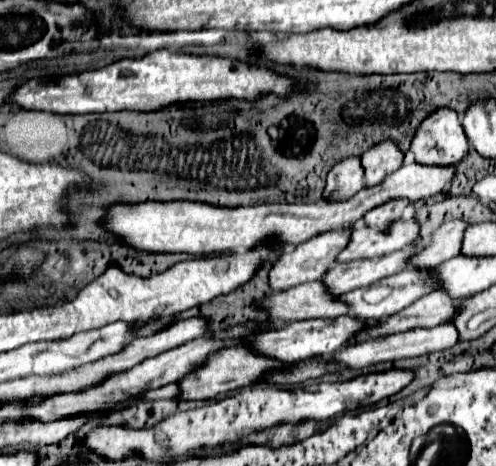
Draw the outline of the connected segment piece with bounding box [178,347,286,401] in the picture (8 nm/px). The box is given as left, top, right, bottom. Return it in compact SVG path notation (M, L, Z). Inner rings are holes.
M244 347L222 349L222 353L214 353L214 357L210 357L210 361L206 361L206 365L192 369L188 377L178 379L178 387L180 387L178 401L208 401L220 393L256 385L266 371L280 369L280 367L286 367L286 363L254 355L254 353L250 353L250 349L244 349Z

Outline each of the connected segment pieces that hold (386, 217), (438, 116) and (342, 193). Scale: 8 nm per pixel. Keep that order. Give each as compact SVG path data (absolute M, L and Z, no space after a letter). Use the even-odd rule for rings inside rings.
M394 199L394 201L380 205L380 207L374 207L372 211L366 213L364 223L368 227L376 227L376 229L390 229L390 225L402 217L404 207L408 203L410 203L408 199Z
M438 109L426 117L414 135L410 151L422 165L458 165L468 155L468 139L456 111Z
M344 159L328 173L328 183L324 189L324 201L338 203L350 199L364 187L364 173L360 159Z

